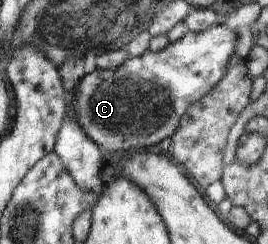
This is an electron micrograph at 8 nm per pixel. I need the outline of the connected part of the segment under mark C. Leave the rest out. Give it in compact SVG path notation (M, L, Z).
M217 24L216 26L209 27L206 31L201 31L201 33L188 32L182 39L179 39L179 41L169 43L167 47L159 51L159 53L153 53L153 51L148 50L139 57L129 58L121 67L117 67L117 69L113 69L113 71L97 69L93 71L93 73L85 75L84 79L81 79L81 82L78 84L79 86L76 88L77 95L75 95L75 101L73 101L73 111L77 111L77 119L79 119L77 123L79 123L79 127L85 131L85 135L89 135L91 141L95 141L95 143L101 145L105 151L110 151L111 153L117 153L117 151L131 152L131 149L137 149L137 147L147 148L147 145L155 145L155 143L159 143L161 139L171 137L171 135L176 134L178 123L181 121L181 117L185 115L185 111L187 111L193 103L199 101L209 89L213 89L213 87L223 79L223 75L227 73L227 65L229 65L231 53L235 51L235 39L238 40L238 34L237 37L235 37L233 30L225 29L225 25L223 24Z

